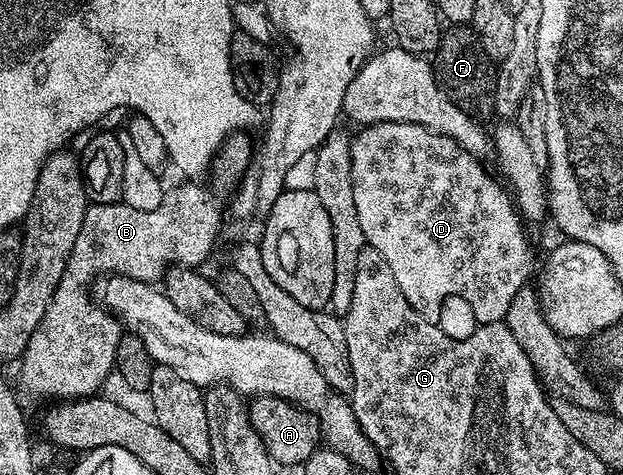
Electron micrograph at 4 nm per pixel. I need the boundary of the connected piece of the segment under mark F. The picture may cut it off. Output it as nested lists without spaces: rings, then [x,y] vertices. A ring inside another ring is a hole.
[[[451,25],[439,36],[439,47],[433,52],[435,80],[439,88],[469,117],[487,121],[495,115],[495,72],[493,60],[481,49],[479,38],[470,25]]]

